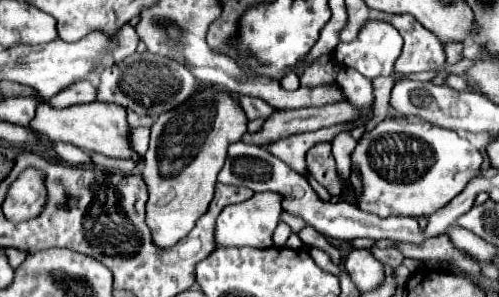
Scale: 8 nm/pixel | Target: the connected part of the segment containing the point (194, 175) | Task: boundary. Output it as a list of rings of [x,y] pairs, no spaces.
[[[202,85],[190,101],[156,117],[150,133],[150,149],[144,155],[146,165],[142,169],[150,191],[146,223],[152,229],[156,245],[172,247],[174,241],[186,237],[206,213],[214,197],[216,175],[226,161],[226,149],[230,143],[242,139],[246,123],[248,117],[238,109],[234,95],[220,85]]]

